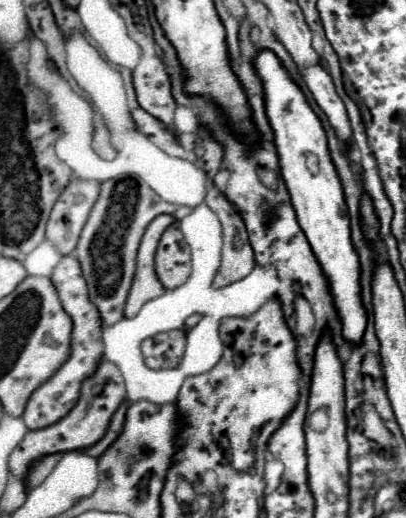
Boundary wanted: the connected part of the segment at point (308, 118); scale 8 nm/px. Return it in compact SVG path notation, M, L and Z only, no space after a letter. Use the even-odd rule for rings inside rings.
M261 51L255 59L257 75L263 81L265 93L265 109L269 123L275 131L275 145L281 161L281 177L289 189L291 203L297 213L299 227L303 229L321 269L329 283L329 293L333 295L333 303L337 315L343 325L343 339L351 345L361 345L363 333L367 329L367 311L361 301L361 265L359 255L351 243L351 229L349 229L349 215L347 205L343 199L341 181L335 173L335 167L329 157L327 137L321 127L319 117L311 111L305 101L301 89L293 83L281 61L271 51ZM305 153L315 153L319 159L319 171L313 175L305 167Z

